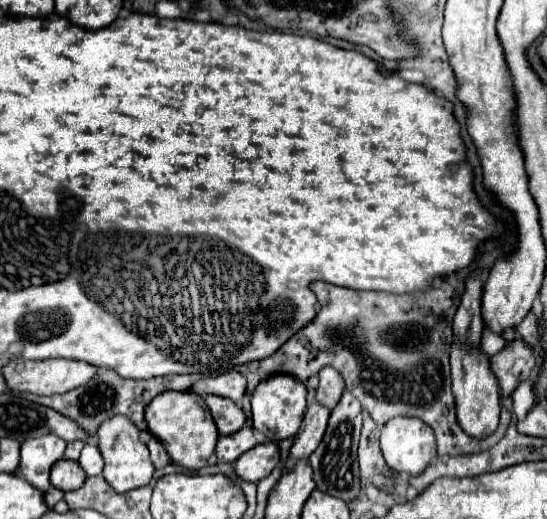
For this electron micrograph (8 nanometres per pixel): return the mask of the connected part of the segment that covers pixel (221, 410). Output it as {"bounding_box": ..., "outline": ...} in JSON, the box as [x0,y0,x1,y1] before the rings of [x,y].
{"bounding_box":[204,396,246,436],"outline":[[[206,396],[204,402],[214,418],[214,424],[218,428],[220,436],[228,436],[232,432],[238,432],[246,424],[244,412],[232,400],[220,398],[220,396]]]}

